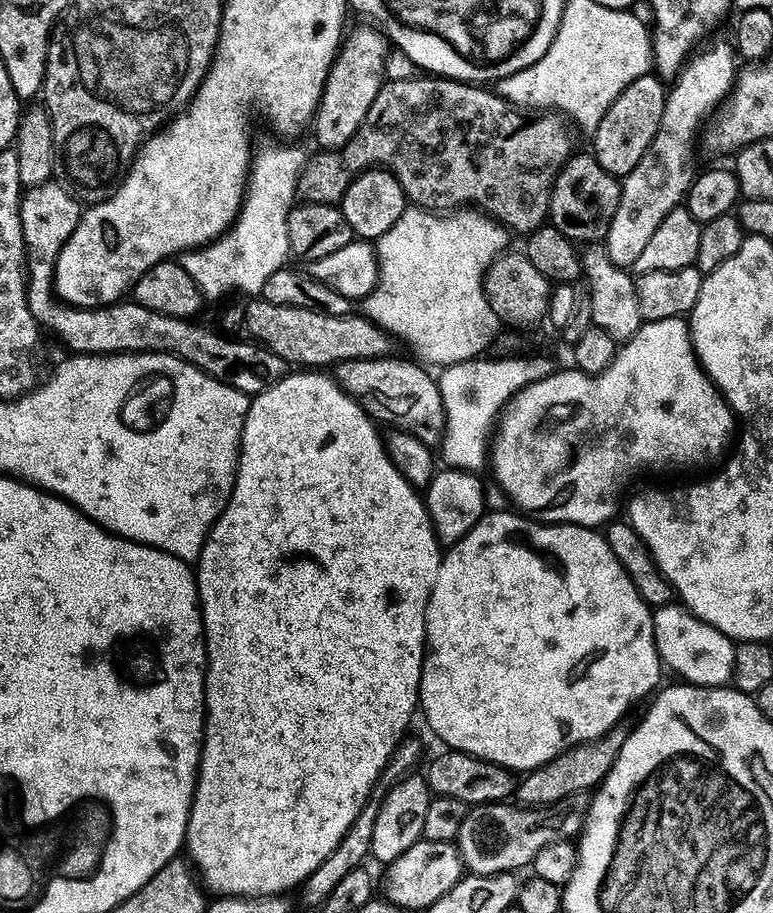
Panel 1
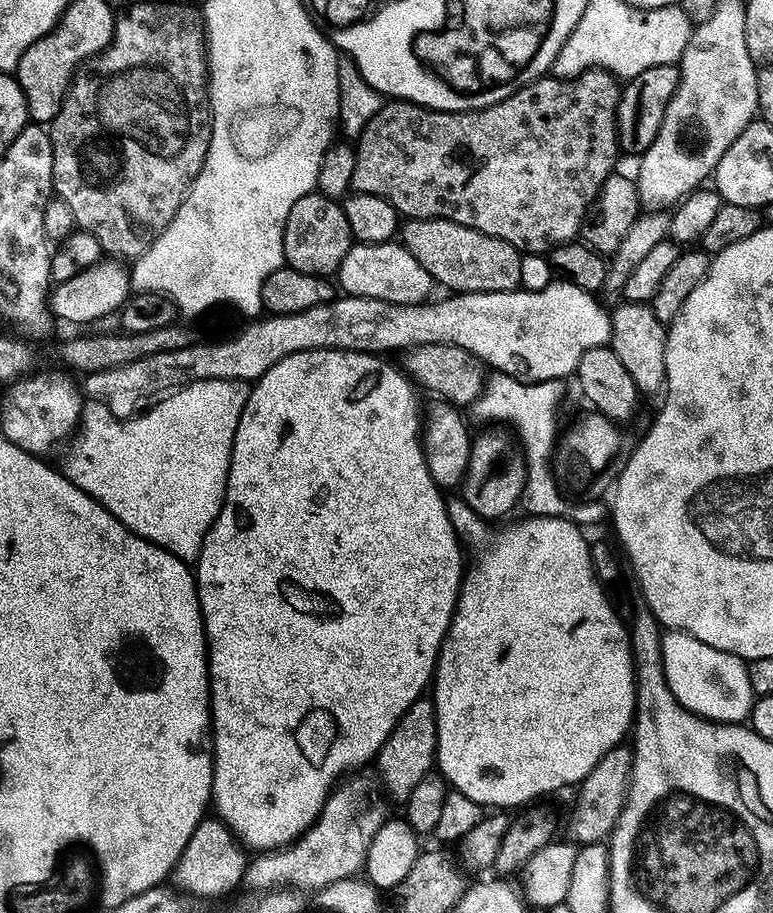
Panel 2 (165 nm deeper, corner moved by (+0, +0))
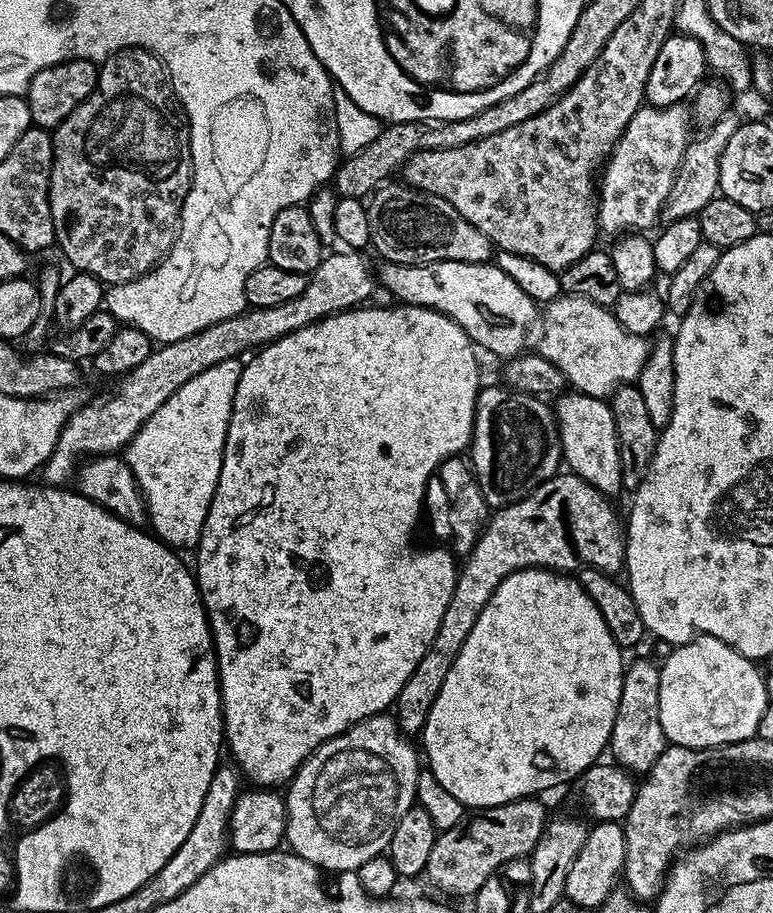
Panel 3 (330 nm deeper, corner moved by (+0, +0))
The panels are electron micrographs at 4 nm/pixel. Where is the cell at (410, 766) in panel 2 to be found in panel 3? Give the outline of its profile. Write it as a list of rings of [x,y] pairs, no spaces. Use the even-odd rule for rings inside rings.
[[[557,474],[526,498],[497,508],[487,517],[476,544],[459,567],[454,594],[446,614],[442,614],[438,634],[434,634],[434,642],[422,654],[422,662],[414,666],[414,674],[406,678],[396,699],[394,717],[405,736],[415,738],[423,733],[430,706],[434,706],[434,698],[438,698],[438,690],[442,690],[442,682],[446,682],[458,650],[462,650],[462,642],[470,638],[478,614],[482,614],[486,602],[490,602],[494,590],[507,576],[523,568],[550,568],[572,574],[581,568],[594,567],[599,572],[616,574],[625,567],[626,528],[621,513],[619,516],[612,504],[615,503],[609,497],[580,476]]]

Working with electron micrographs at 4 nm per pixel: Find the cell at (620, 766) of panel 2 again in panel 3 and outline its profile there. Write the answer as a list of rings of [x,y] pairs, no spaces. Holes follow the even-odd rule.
[[[640,658],[627,665],[623,678],[622,695],[619,698],[618,713],[611,728],[609,753],[611,759],[621,768],[636,774],[646,774],[653,768],[668,741],[660,723],[659,692],[661,674],[659,665]]]

